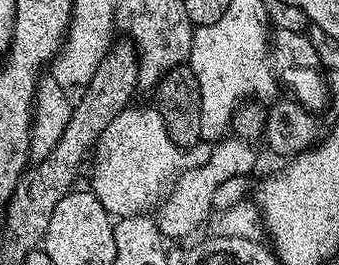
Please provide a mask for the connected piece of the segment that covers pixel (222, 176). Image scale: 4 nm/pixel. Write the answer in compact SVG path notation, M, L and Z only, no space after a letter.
M227 136L216 141L212 148L212 156L200 167L192 166L176 179L174 186L157 210L159 230L168 239L179 238L182 234L191 234L199 225L212 217L211 205L215 202L215 193L230 178L239 178L247 174L255 166L256 147L236 136Z

